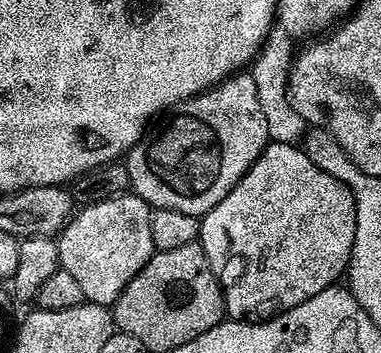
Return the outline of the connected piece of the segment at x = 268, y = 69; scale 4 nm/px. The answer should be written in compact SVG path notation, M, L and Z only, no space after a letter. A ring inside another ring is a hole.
M280 26L270 29L266 41L249 65L252 82L256 82L256 98L260 98L260 111L264 113L264 122L268 122L268 134L275 144L297 145L308 131L308 125L290 101L290 67L296 55L295 37L289 36Z

